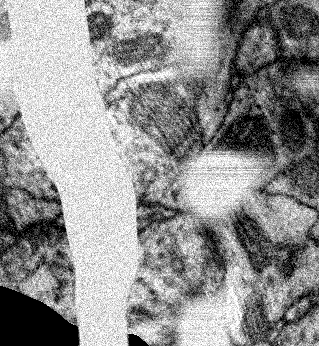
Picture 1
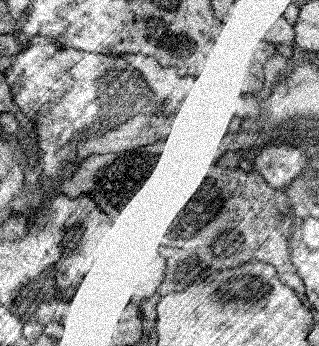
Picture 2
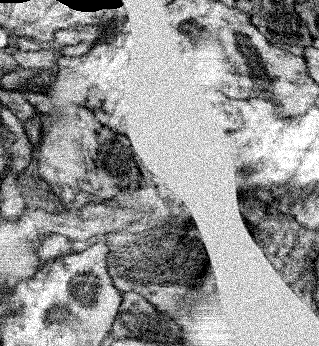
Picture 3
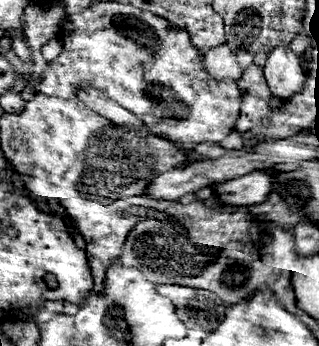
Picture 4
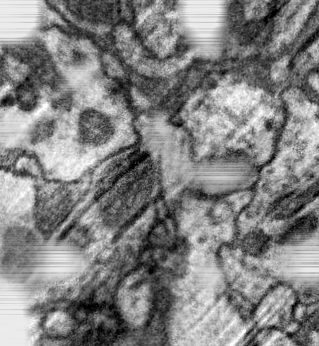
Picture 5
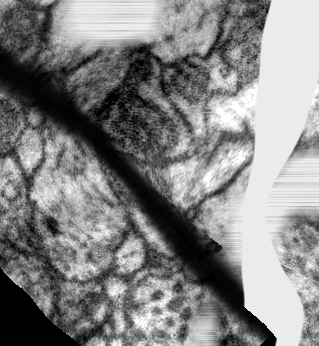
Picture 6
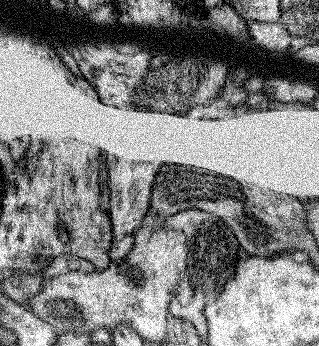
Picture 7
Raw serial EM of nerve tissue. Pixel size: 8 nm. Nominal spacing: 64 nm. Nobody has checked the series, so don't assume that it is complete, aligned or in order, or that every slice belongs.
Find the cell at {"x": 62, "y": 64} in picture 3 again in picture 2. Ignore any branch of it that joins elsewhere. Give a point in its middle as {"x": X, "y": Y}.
{"x": 112, "y": 11}

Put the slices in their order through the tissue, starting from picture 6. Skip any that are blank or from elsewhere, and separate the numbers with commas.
6, 7, 4, 1, 2, 5, 3

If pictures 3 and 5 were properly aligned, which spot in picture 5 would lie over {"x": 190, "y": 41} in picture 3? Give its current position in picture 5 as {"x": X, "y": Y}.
{"x": 302, "y": 184}

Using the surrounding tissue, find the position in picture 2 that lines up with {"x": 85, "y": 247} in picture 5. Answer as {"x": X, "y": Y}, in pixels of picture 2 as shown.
{"x": 240, "y": 232}

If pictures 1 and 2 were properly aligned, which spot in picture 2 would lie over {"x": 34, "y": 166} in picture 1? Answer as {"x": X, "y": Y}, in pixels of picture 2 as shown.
{"x": 34, "y": 75}

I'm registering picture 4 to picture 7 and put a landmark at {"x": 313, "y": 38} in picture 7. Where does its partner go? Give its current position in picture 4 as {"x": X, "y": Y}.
{"x": 251, "y": 57}

